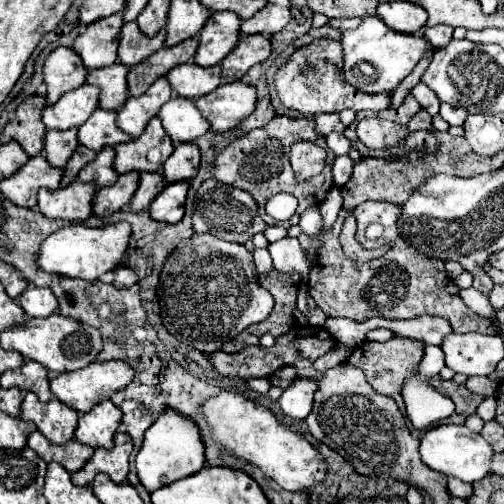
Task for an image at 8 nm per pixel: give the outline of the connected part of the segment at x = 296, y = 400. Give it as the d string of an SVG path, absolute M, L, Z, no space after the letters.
M297 378L281 394L281 398L277 402L279 402L281 410L285 412L285 416L295 418L295 420L303 420L311 412L315 390L317 390L317 382L315 380L299 380Z

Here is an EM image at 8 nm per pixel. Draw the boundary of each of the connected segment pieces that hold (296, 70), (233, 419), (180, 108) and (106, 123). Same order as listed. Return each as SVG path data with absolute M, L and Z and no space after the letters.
M323 38L319 42L313 42L309 46L299 48L289 60L287 64L283 64L273 78L273 86L275 92L281 100L281 104L285 108L297 110L305 116L315 116L321 112L341 112L345 108L351 108L355 112L359 110L387 110L389 108L389 94L373 94L367 96L363 92L359 92L357 88L349 86L343 78L343 50L341 44L337 40L331 38Z
M223 390L211 400L205 400L201 412L217 444L233 452L237 458L259 466L261 472L273 478L283 490L309 490L311 486L325 480L327 464L323 462L321 454L301 434L291 432L287 426L277 422L273 412L265 406L255 404L237 392Z
M179 96L165 102L157 116L173 144L195 142L209 130L209 122L195 108L193 100L185 100Z
M97 108L89 116L89 120L79 126L79 132L77 132L79 144L87 146L89 150L99 152L105 146L115 146L115 144L121 144L121 142L129 142L131 136L127 136L125 132L121 132L117 128L115 116L117 116L117 112L113 112L113 110Z

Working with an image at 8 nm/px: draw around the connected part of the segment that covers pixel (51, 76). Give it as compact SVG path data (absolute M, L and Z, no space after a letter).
M55 48L43 66L43 82L47 86L47 104L55 104L65 92L85 84L87 68L71 48Z

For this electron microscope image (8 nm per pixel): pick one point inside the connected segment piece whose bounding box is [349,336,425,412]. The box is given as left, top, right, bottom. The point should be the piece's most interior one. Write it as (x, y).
(386, 365)

